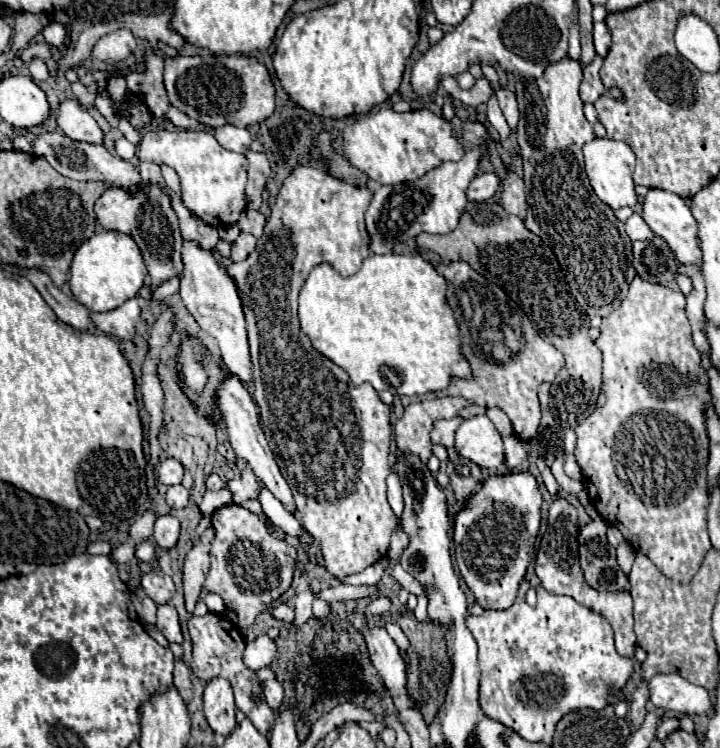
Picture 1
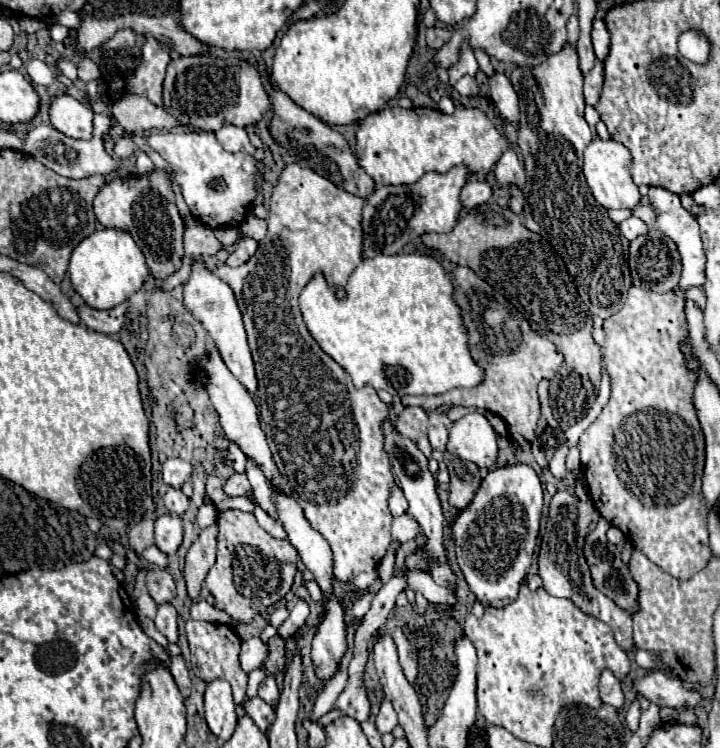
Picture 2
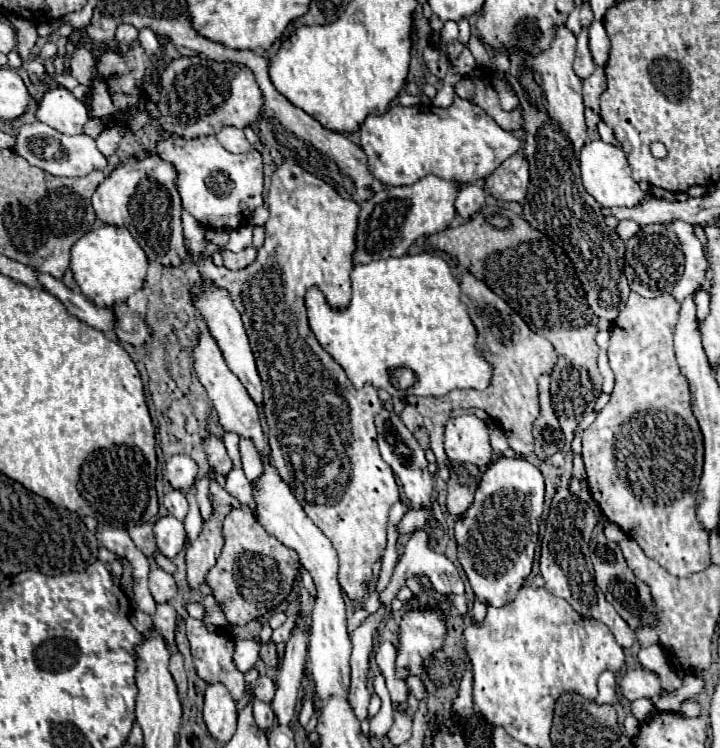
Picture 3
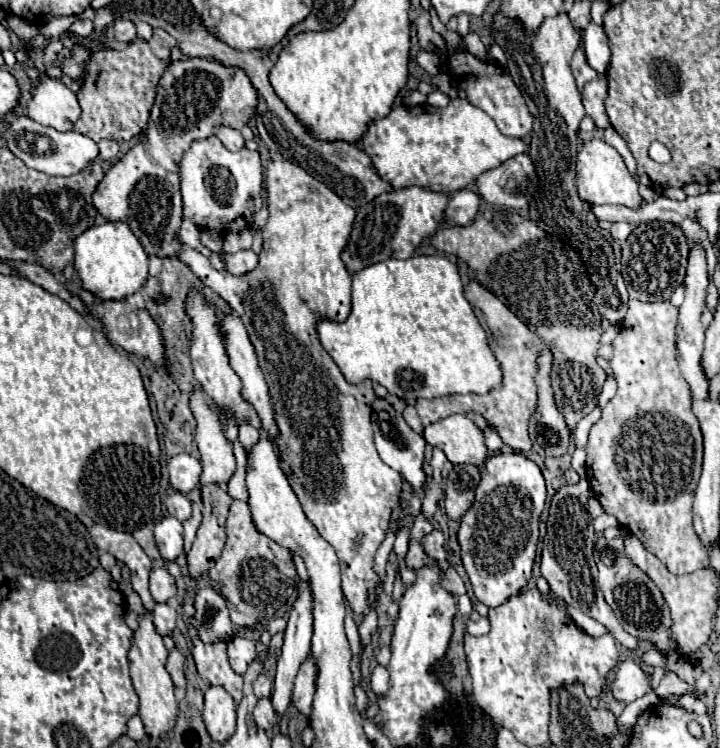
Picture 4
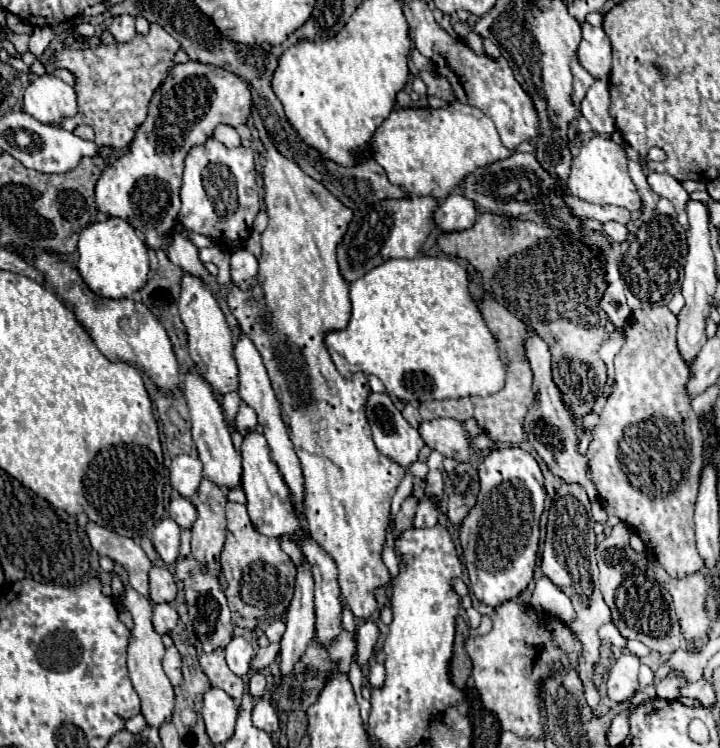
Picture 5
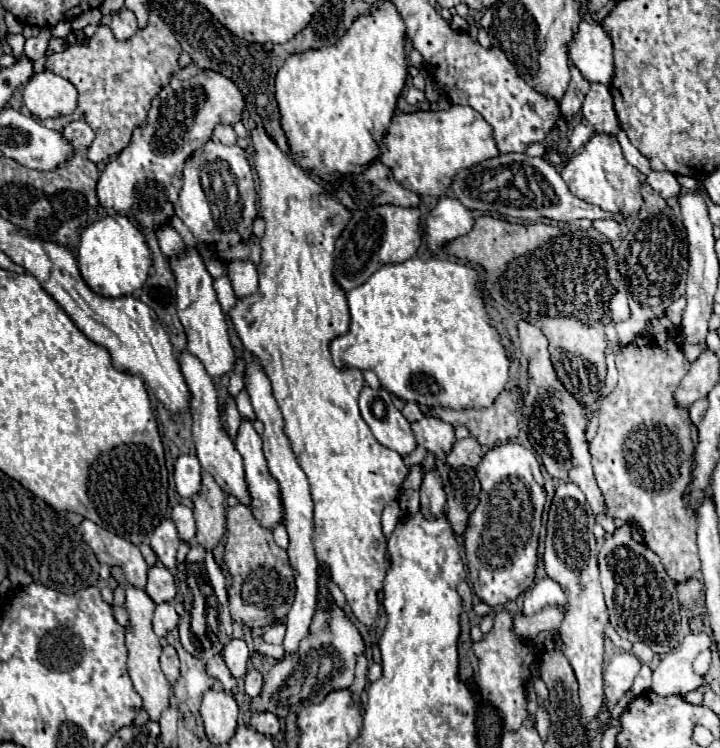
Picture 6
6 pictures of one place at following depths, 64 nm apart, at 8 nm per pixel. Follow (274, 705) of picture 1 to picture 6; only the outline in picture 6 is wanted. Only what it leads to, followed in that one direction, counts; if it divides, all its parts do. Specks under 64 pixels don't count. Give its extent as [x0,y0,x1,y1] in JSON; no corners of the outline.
[244,670,262,698]

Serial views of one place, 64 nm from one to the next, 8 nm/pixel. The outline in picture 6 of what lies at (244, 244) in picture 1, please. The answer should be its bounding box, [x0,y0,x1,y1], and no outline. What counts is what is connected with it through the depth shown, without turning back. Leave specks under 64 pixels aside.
[228,260,258,298]

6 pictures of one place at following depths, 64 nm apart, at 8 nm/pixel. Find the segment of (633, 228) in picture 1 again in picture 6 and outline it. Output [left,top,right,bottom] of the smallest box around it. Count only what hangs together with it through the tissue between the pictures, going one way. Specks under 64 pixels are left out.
[594,220,622,240]

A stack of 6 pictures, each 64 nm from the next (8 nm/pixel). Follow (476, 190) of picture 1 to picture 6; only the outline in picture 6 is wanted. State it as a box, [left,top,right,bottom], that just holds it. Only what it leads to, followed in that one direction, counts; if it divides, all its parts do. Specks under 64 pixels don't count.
[426,198,474,252]

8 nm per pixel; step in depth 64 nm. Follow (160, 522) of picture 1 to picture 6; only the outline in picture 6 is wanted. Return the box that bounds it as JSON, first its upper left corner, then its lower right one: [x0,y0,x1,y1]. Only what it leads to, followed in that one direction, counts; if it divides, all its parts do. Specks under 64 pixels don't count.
[150,520,180,570]

